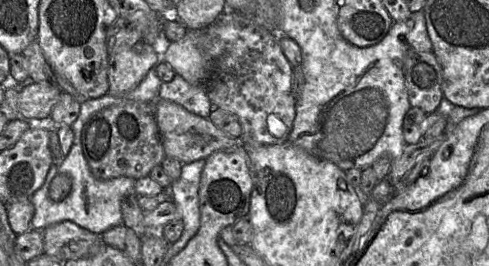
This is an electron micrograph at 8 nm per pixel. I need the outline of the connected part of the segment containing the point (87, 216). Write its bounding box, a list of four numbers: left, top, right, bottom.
[30,93,136,235]

